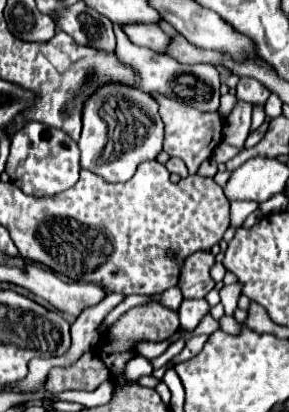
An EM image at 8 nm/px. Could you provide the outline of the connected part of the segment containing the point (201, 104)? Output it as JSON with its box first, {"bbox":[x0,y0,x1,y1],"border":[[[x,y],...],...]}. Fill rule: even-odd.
{"bbox":[115,25,221,111],"border":[[[115,25],[115,35],[117,35],[115,53],[123,63],[131,65],[139,73],[143,91],[159,91],[169,99],[191,103],[199,111],[217,111],[219,97],[221,97],[221,93],[219,93],[221,79],[219,79],[219,71],[215,67],[211,67],[211,65],[183,65],[167,55],[149,51],[147,47],[139,47],[129,41],[129,37],[121,31],[119,25]]]}

